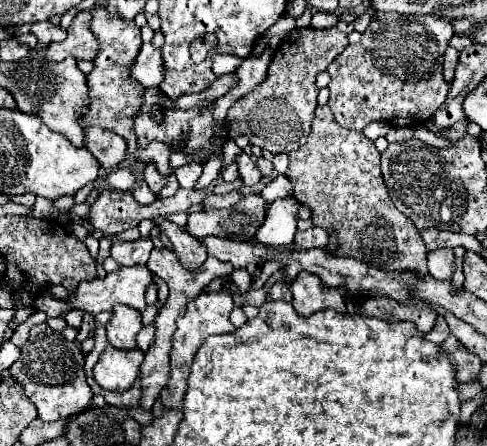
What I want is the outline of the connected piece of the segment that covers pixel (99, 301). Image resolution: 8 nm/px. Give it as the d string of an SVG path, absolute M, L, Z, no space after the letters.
M133 265L133 267L121 267L115 273L107 273L105 279L95 277L93 281L83 281L81 285L77 285L77 289L73 293L69 293L67 299L63 299L67 305L71 305L73 309L79 309L83 313L89 315L97 315L101 311L111 311L115 305L127 305L137 309L139 313L145 311L147 303L145 303L145 289L151 283L151 273L145 265Z

